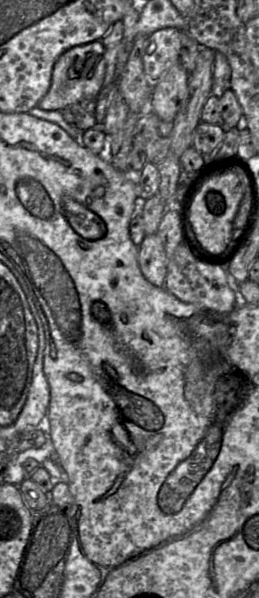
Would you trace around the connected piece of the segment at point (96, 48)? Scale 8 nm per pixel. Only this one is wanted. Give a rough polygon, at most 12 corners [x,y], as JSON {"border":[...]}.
{"border":[[92,41],[55,62],[37,107],[62,111],[96,99],[104,87],[105,47]]}

